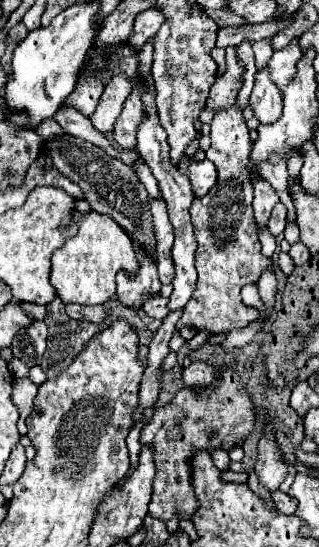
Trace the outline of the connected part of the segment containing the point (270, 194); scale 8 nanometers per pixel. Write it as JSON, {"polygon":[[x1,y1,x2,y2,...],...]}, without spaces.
{"polygon":[[262,177,254,179,252,185,254,185,254,203,252,203,252,207,254,207,256,223,258,225,266,225,268,217,270,217,270,211,278,203,278,195,272,189,272,185,266,179,262,179]]}

